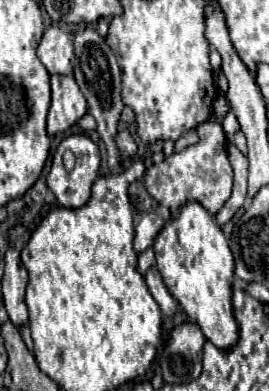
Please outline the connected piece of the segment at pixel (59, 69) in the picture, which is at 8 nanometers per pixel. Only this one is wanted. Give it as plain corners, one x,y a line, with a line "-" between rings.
50,25
38,47
38,57
50,75
72,75
74,69
74,41
70,33

